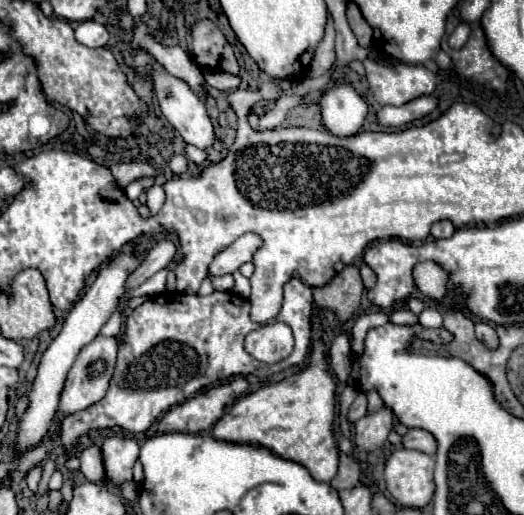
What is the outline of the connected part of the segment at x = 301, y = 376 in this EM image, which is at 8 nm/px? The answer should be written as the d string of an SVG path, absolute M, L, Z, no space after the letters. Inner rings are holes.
M322 340L312 342L310 364L284 378L282 382L268 384L256 392L244 394L214 426L212 436L226 442L258 444L270 448L274 454L294 460L310 470L318 482L330 482L338 472L338 446L336 446L336 380L328 370L326 346Z

